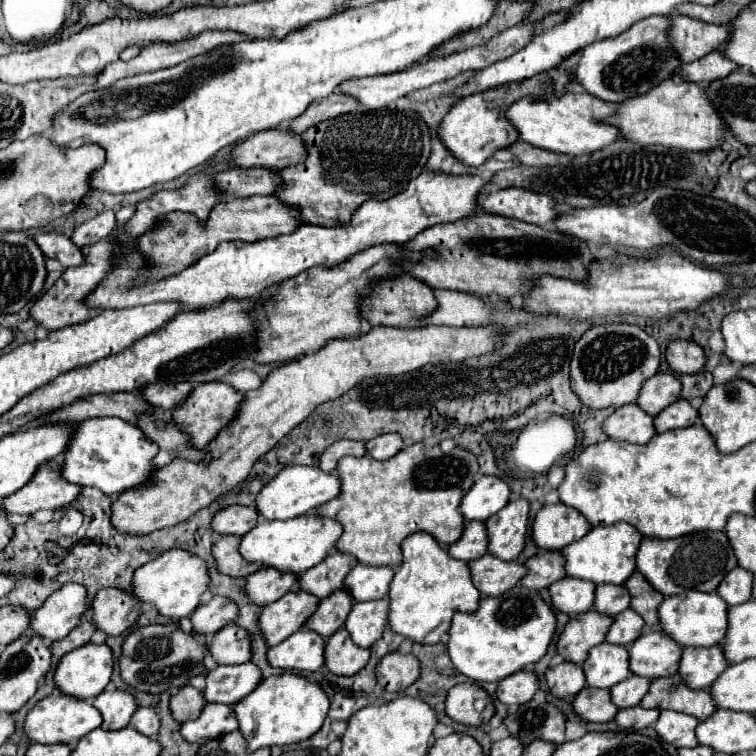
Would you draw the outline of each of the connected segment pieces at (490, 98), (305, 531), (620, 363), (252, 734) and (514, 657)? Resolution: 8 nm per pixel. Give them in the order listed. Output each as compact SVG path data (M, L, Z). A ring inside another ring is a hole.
M561 66L559 70L549 70L547 74L539 74L535 78L529 78L527 82L519 82L519 86L501 86L495 90L479 92L467 98L461 98L453 104L453 108L445 114L445 118L439 124L439 140L449 150L453 158L467 166L481 166L495 150L511 146L515 140L519 140L517 132L509 122L501 122L505 108L515 102L521 96L545 96L545 94L563 94L567 82L571 80L569 72Z
M303 514L291 520L261 520L251 532L241 538L241 554L249 562L263 562L283 572L303 574L309 568L323 562L323 558L335 548L339 536L343 534L341 522L333 518L323 518L317 514Z
M603 324L587 330L573 350L571 388L589 408L609 408L635 402L645 380L657 374L661 348L643 328L631 324Z
M287 672L265 678L251 692L251 696L237 702L233 710L239 720L239 730L249 742L249 750L253 752L265 746L285 746L311 738L321 730L323 720L327 718L329 696L317 682L307 680L301 674Z
M515 586L499 598L483 598L477 612L457 612L449 630L447 654L455 668L477 682L499 682L539 662L553 640L557 626L555 610L537 590Z

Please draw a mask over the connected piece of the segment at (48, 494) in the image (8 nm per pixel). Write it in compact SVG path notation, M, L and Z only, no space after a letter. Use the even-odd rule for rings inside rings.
M45 462L35 470L35 478L11 494L11 498L3 498L1 508L11 514L31 516L37 510L59 510L69 506L81 492L81 486L75 486L61 478L59 462Z

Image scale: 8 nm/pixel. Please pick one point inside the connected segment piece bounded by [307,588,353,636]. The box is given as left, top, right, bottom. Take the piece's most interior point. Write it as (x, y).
(332, 612)

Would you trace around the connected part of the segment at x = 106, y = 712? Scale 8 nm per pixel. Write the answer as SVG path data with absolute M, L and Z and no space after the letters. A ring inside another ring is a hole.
M103 690L93 706L103 714L103 730L121 730L137 710L137 700L125 690Z

